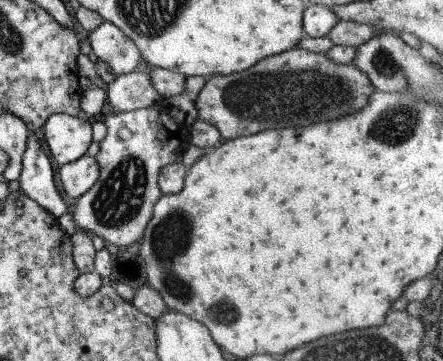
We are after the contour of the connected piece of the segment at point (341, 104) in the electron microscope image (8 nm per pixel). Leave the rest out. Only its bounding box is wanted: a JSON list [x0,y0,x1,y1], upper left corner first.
[195,48,375,140]

